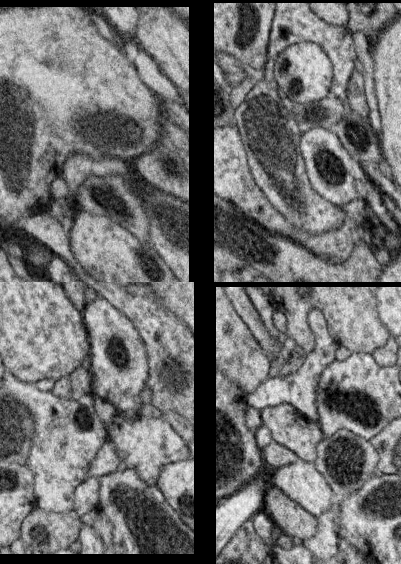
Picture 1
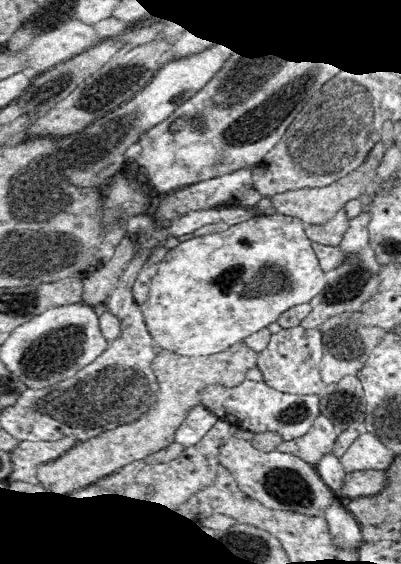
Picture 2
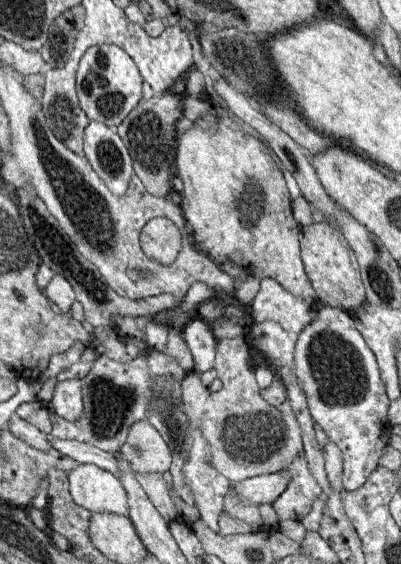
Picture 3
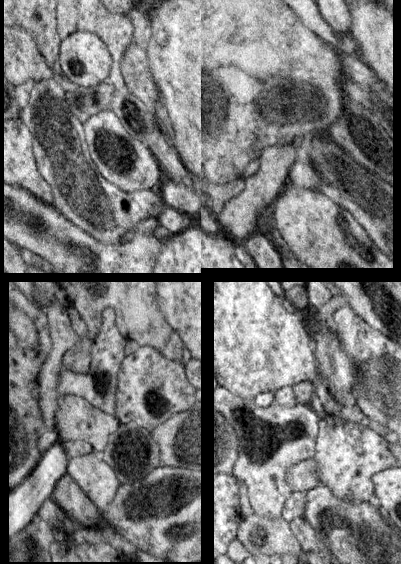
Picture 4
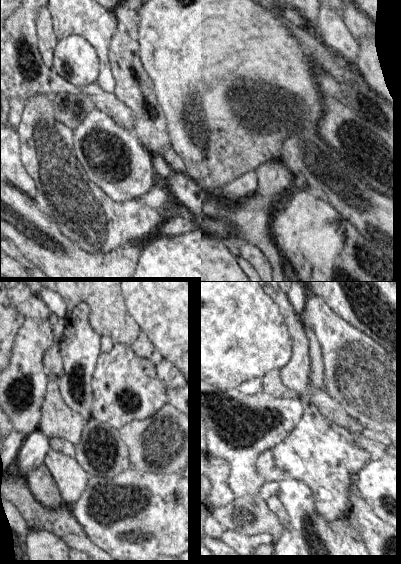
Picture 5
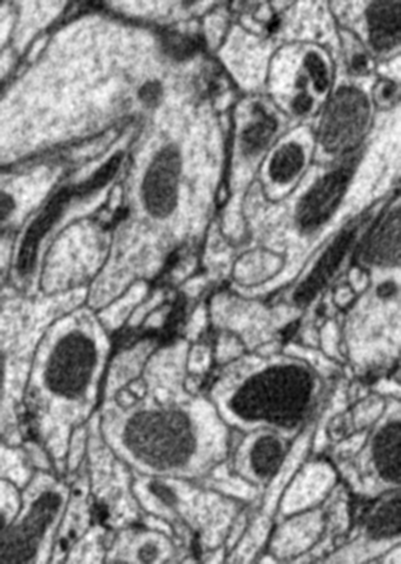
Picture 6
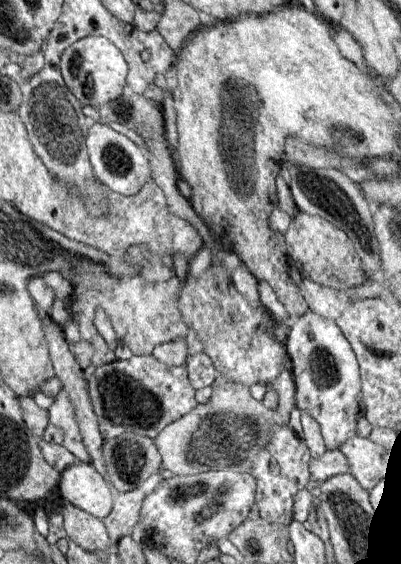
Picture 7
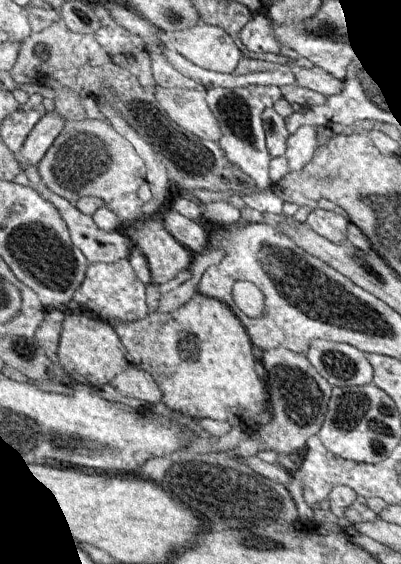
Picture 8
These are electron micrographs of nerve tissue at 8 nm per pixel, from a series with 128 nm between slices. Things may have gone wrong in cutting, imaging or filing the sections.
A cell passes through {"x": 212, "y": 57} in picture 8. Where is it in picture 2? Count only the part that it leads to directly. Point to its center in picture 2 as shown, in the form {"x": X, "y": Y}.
{"x": 369, "y": 451}

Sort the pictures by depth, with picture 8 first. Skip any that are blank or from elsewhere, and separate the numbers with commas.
8, 3, 6, 7, 1, 4, 5, 2

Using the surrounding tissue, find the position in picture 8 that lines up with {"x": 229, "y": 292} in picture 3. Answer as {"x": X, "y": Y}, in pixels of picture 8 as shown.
{"x": 174, "y": 280}

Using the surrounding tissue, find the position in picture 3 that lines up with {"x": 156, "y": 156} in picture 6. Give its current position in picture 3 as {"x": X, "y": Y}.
{"x": 252, "y": 155}

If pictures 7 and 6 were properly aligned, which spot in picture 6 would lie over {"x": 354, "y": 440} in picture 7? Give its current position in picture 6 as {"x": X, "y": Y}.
{"x": 42, "y": 439}

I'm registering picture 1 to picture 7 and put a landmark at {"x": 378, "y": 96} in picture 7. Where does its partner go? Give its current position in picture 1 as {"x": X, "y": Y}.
{"x": 166, "y": 96}

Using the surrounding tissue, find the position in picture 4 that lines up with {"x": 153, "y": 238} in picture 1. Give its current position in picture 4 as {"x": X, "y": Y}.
{"x": 356, "y": 217}

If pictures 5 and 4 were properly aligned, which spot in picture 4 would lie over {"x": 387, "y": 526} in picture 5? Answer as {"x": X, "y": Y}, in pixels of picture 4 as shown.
{"x": 398, "y": 530}

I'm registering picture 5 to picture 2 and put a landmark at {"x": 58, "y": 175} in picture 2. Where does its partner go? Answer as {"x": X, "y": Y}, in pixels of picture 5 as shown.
{"x": 267, "y": 116}

